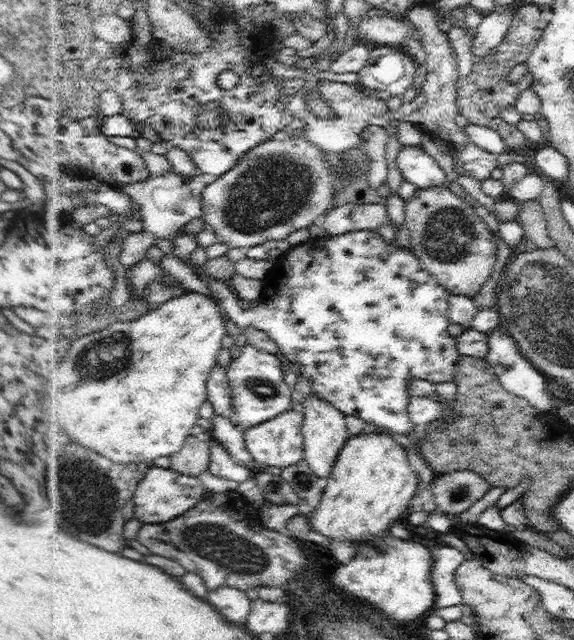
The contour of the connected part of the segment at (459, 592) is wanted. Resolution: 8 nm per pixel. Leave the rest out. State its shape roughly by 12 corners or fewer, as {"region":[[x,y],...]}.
{"region":[[459,548],[435,551],[438,609],[465,605],[456,575],[467,560]]}

